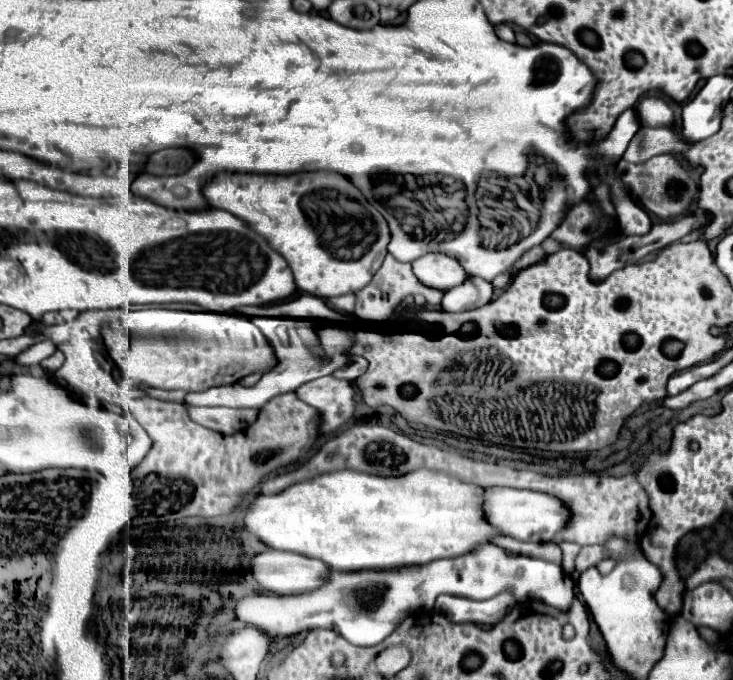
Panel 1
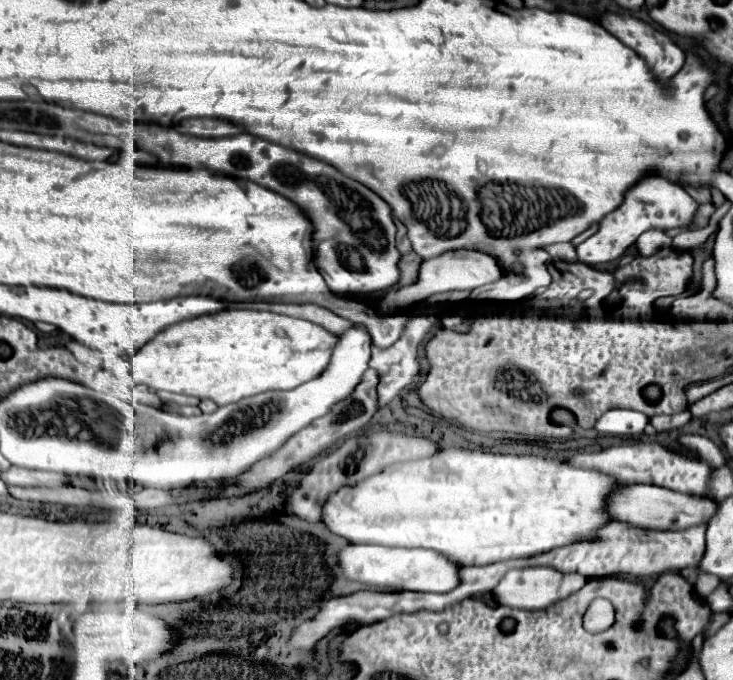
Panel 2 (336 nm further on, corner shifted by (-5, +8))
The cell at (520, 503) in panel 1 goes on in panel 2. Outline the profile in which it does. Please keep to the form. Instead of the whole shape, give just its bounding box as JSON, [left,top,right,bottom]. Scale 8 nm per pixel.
[607,484,717,530]

